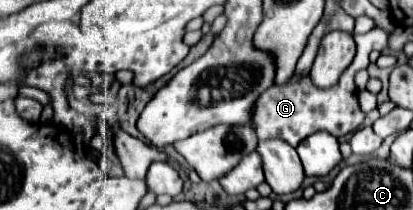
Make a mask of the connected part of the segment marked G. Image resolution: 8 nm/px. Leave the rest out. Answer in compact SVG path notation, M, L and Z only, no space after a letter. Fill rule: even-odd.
M376 25L374 29L370 29L364 35L354 35L356 41L356 57L350 63L350 67L342 73L340 81L328 89L318 89L312 85L310 77L306 77L306 81L302 81L302 85L294 85L294 77L278 87L272 85L260 99L258 105L254 107L254 123L258 131L266 131L266 137L274 135L276 137L282 133L282 139L288 141L292 147L296 147L302 139L306 139L308 135L316 133L316 131L328 131L334 137L342 137L346 133L356 131L366 113L360 109L358 105L358 93L356 93L356 85L354 85L354 75L360 69L368 67L368 55L372 49L388 49L388 39L390 39L390 31L382 29L380 25Z

